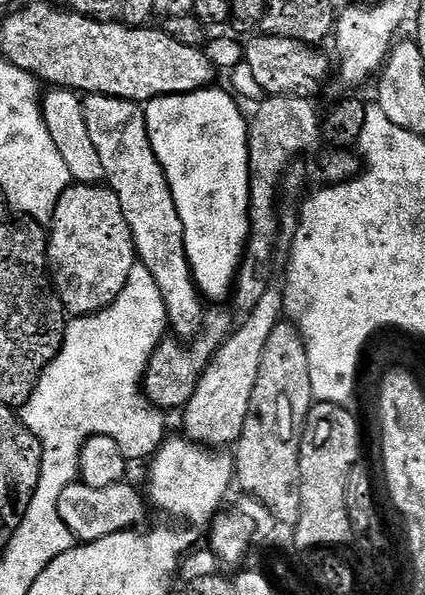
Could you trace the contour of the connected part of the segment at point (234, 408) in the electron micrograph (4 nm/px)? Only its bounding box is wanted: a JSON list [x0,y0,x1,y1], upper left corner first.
[183,286,283,450]

